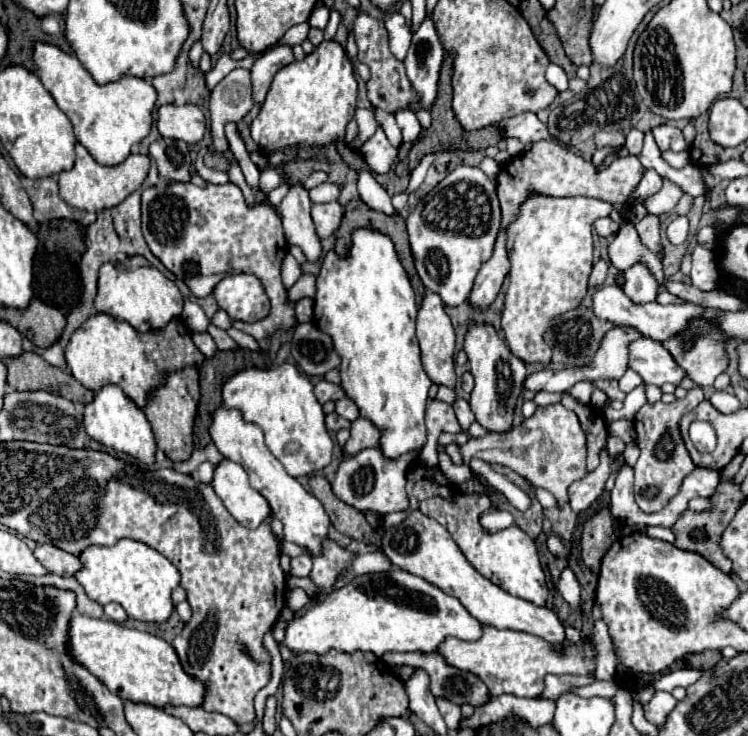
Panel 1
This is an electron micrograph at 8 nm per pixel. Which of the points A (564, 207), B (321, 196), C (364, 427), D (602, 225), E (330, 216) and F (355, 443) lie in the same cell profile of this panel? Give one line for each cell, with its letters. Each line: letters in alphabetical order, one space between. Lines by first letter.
A
B
C F
D
E

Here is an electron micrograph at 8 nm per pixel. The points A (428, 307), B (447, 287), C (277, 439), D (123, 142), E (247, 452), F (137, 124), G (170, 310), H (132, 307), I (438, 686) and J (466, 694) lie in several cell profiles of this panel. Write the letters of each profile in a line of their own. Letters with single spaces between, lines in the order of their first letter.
A
B
C
D F
E
G H
I J

